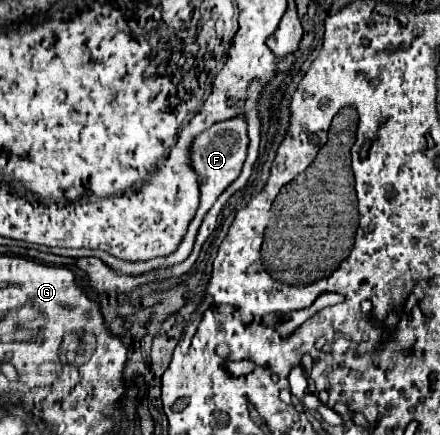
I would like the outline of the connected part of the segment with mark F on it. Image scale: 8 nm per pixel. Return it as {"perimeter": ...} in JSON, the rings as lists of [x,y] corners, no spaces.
{"perimeter":[[[234,116],[232,120],[216,122],[214,126],[210,126],[208,130],[204,130],[200,136],[196,136],[196,140],[192,142],[192,166],[196,168],[198,178],[200,178],[202,198],[200,198],[200,208],[198,208],[194,220],[190,222],[188,232],[186,232],[184,240],[180,242],[178,252],[174,256],[170,254],[168,258],[155,258],[150,260],[150,262],[124,262],[124,260],[118,260],[118,258],[110,256],[108,252],[102,252],[102,250],[70,250],[70,258],[94,256],[94,258],[100,258],[108,268],[112,268],[112,270],[116,270],[116,272],[120,272],[124,276],[138,276],[138,274],[144,274],[144,272],[162,267],[176,266],[176,264],[184,262],[186,256],[192,252],[192,246],[194,246],[194,240],[196,240],[198,228],[200,228],[206,212],[212,208],[212,204],[216,202],[216,198],[240,176],[242,164],[246,160],[246,152],[248,152],[248,124],[246,124],[246,118],[244,116]]]}

